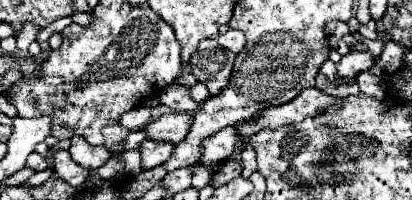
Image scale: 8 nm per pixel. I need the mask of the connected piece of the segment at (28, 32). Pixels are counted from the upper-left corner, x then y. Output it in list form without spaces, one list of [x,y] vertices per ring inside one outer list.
[[[24,22],[22,28],[20,28],[20,32],[18,32],[18,36],[16,36],[18,50],[26,52],[28,46],[30,46],[30,42],[36,40],[36,34],[38,34],[38,32],[40,32],[40,28],[38,28],[36,24],[32,24],[32,22]]]

